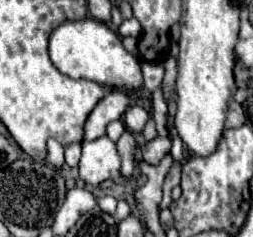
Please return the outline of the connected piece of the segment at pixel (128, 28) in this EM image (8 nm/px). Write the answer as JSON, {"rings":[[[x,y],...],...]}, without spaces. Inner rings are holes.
{"rings":[[[133,17],[133,19],[129,19],[129,21],[123,21],[123,23],[121,23],[119,33],[121,33],[123,37],[125,37],[125,35],[131,35],[131,37],[139,39],[139,37],[141,37],[141,25],[139,25],[139,21]]]}

